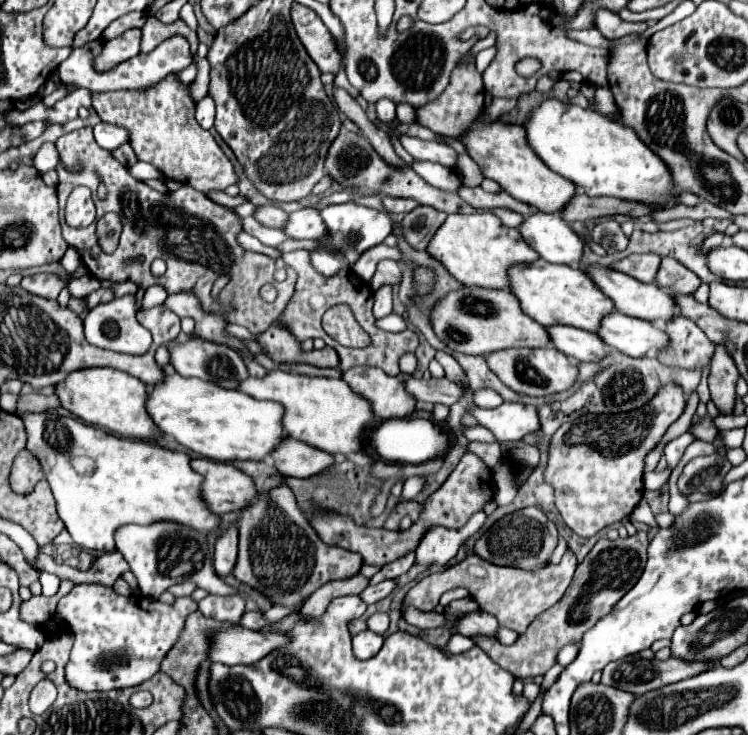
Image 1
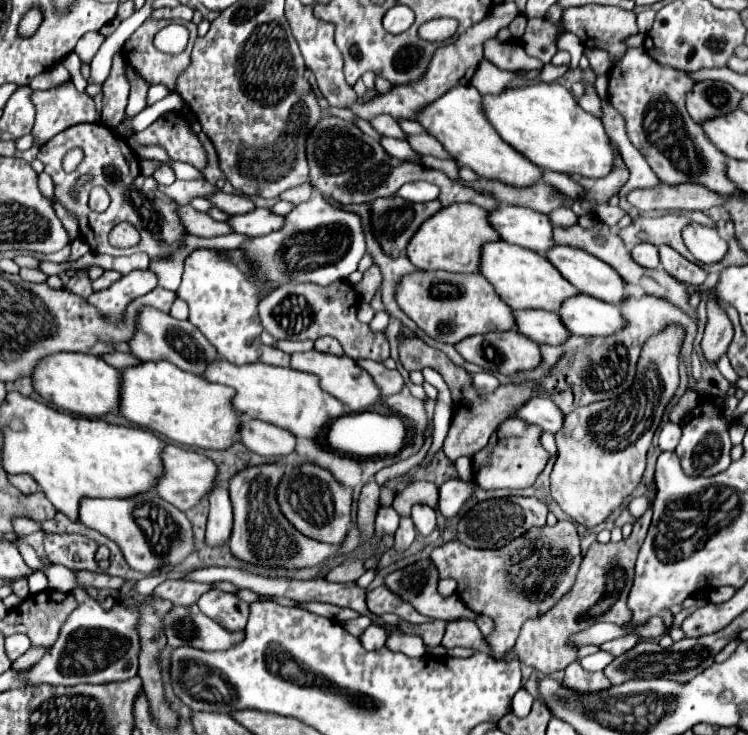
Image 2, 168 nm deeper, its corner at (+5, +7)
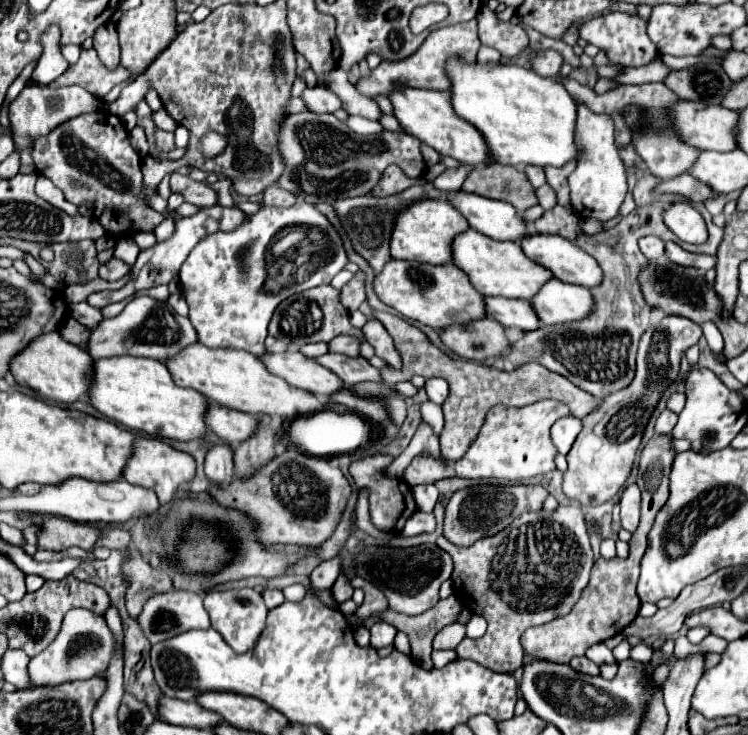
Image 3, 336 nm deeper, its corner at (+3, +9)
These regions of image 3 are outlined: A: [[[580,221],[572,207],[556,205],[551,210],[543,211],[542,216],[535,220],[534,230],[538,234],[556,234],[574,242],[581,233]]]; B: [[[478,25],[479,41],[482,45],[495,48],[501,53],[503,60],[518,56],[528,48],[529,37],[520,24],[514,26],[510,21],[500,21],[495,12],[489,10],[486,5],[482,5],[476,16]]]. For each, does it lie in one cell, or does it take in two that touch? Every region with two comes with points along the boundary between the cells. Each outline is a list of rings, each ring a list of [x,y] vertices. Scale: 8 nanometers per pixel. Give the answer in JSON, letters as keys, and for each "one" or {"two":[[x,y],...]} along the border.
{"A":"one","B":"one"}

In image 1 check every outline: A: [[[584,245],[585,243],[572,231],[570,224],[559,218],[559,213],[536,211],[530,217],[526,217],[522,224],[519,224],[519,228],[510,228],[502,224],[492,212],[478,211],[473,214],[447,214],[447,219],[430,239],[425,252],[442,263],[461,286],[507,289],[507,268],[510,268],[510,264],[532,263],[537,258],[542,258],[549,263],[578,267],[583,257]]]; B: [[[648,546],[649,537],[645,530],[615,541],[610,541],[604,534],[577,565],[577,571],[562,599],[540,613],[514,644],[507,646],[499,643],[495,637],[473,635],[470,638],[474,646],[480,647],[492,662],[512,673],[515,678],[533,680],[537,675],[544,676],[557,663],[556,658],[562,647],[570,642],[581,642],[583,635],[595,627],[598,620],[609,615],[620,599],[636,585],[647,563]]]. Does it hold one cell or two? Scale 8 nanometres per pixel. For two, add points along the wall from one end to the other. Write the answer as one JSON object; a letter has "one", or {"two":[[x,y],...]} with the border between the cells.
{"A":{"two":[[517,228],[516,231],[520,237],[539,257]]},"B":"one"}

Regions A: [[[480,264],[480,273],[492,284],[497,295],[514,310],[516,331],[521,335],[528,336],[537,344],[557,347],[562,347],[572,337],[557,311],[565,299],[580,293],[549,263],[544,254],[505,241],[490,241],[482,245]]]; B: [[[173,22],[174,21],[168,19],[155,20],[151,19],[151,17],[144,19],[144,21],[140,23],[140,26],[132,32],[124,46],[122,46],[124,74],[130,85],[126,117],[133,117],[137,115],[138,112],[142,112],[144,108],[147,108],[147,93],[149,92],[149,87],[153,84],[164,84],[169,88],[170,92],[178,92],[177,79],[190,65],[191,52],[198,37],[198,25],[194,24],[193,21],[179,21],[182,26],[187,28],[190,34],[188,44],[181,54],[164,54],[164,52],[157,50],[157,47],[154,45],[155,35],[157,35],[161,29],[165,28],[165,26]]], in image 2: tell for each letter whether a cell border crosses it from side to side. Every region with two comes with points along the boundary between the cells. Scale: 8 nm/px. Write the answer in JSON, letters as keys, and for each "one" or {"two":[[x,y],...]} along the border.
{"A":{"two":[[514,311],[531,308],[556,312]]},"B":{"two":[[123,62],[129,62],[151,85]]}}

